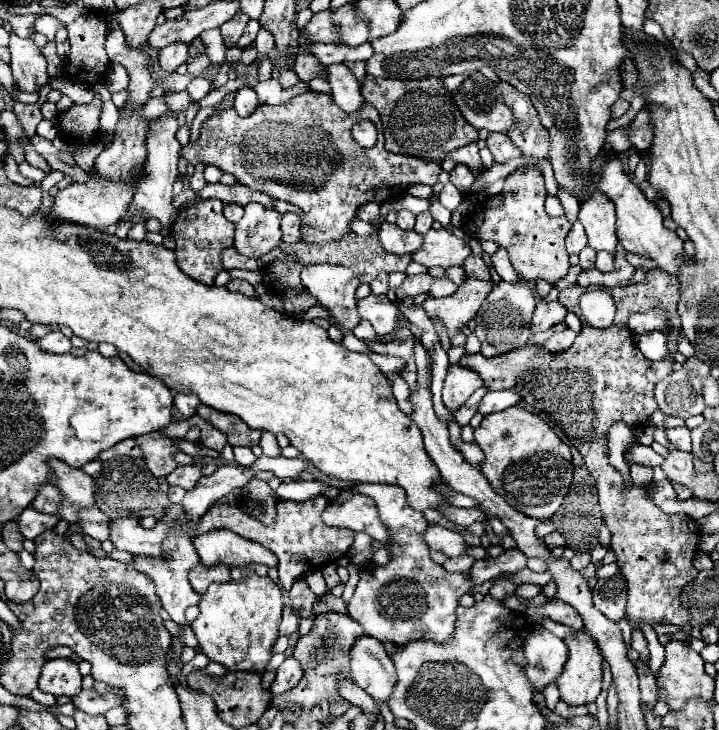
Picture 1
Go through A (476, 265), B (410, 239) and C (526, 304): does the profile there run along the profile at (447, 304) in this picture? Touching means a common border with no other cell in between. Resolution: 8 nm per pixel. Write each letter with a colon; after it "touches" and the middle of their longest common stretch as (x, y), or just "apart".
A: touches (477, 277)
B: apart
C: touches (482, 301)

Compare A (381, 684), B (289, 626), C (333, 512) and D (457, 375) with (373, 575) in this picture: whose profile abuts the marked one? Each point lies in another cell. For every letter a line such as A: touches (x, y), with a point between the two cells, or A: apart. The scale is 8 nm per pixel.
A: touches (373, 637)
B: apart
C: touches (377, 512)
D: apart

